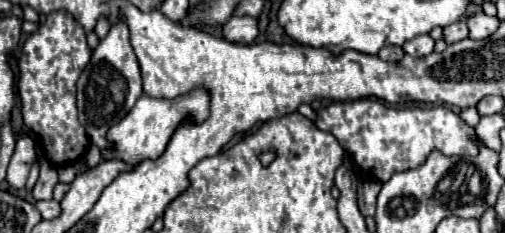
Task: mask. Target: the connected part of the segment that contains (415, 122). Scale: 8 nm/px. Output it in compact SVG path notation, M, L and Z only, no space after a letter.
M360 98L332 102L316 110L312 122L318 130L334 134L354 164L380 182L386 182L394 172L420 168L432 150L440 150L446 156L476 156L480 152L474 128L448 106L396 108L376 98Z

